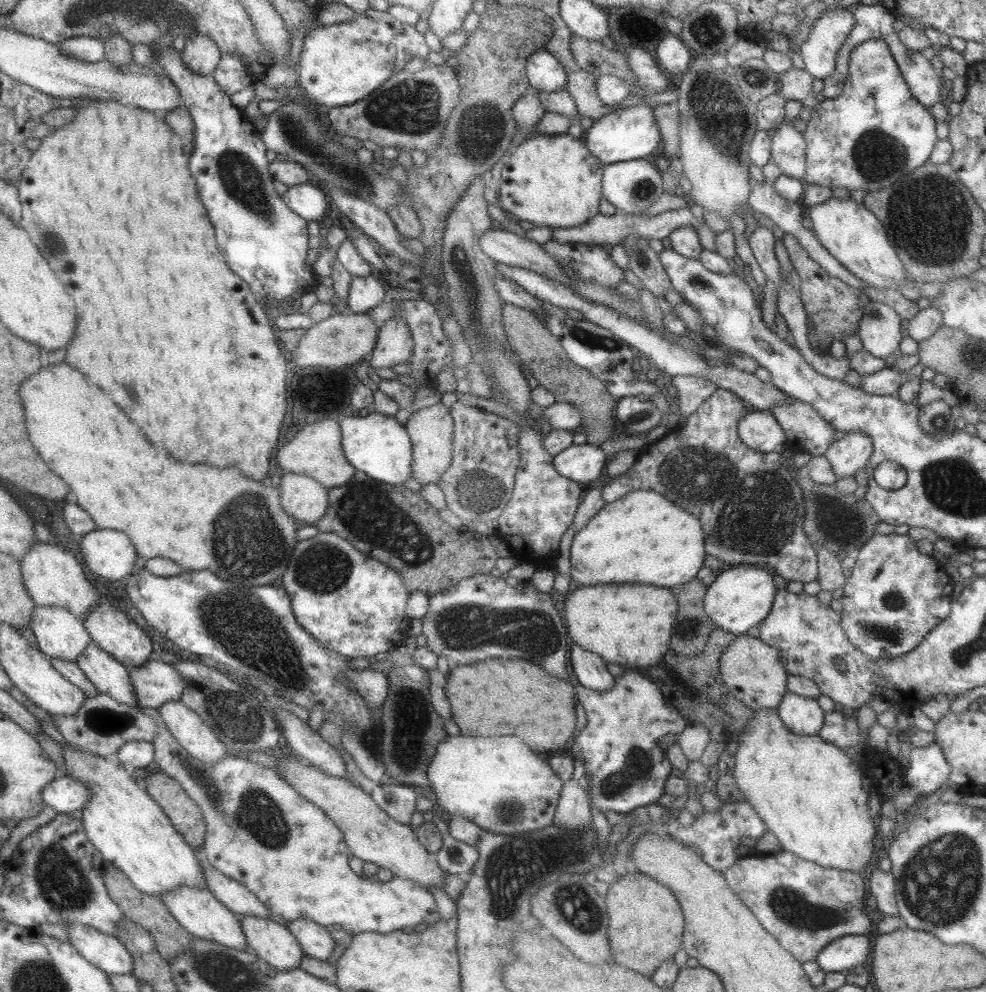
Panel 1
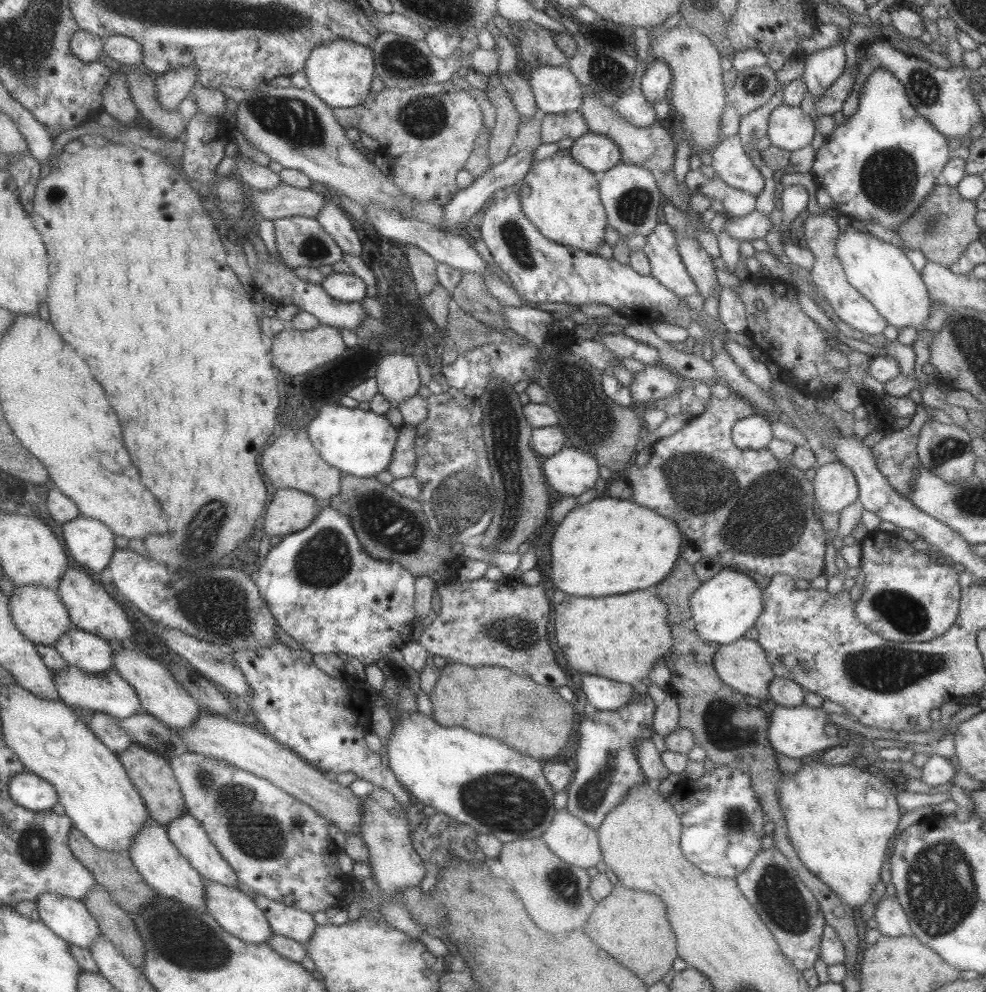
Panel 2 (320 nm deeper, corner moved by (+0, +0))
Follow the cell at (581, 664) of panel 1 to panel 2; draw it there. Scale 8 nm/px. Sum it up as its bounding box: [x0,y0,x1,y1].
[581,674,632,711]

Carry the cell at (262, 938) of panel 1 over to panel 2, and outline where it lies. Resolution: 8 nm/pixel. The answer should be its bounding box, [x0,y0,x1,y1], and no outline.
[204,881,273,944]

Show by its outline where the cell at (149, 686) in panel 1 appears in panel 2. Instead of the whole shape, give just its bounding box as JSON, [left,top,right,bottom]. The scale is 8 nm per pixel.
[51,665,143,720]

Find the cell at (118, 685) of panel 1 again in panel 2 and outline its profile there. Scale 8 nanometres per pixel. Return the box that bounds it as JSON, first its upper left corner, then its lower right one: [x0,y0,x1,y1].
[52,628,113,674]

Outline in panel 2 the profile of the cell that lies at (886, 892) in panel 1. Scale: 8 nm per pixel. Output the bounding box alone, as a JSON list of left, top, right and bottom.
[873,896,911,938]

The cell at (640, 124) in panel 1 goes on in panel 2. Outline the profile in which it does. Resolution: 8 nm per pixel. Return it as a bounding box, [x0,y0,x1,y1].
[567,132,621,176]

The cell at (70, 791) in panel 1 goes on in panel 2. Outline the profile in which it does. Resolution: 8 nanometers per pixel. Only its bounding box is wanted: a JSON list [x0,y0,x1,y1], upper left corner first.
[6,771,57,812]

